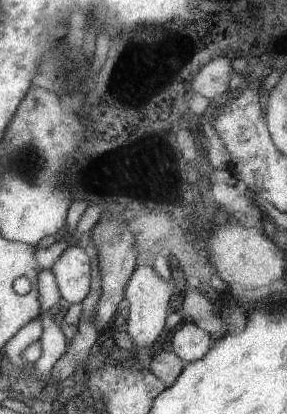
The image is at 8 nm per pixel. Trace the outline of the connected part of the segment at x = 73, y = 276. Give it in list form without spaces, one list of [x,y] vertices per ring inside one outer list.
[[[80,246],[68,247],[57,258],[51,271],[68,305],[81,303],[87,297],[92,280],[92,267],[86,250]]]

